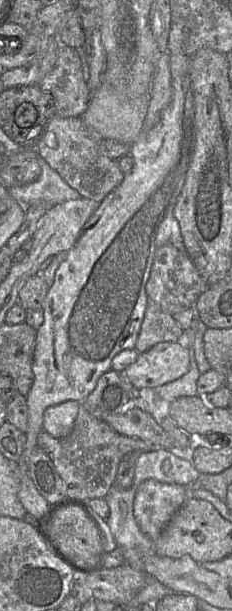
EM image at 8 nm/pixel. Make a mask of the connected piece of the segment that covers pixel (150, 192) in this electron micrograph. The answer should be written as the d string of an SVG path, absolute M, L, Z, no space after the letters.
M174 17L171 18L171 27L170 27L170 32L169 32L169 37L168 37L168 44L167 44L167 51L169 53L170 73L171 73L171 86L172 86L172 98L171 98L171 101L170 101L169 105L167 106L167 108L162 113L159 123L153 129L151 129L147 133L143 133L143 127L142 127L141 135L129 147L129 153L128 154L133 159L133 168L132 168L131 172L129 174L126 174L125 177L124 177L124 180L122 181L122 183L115 190L113 190L111 193L109 193L99 203L99 208L91 215L91 217L85 223L85 225L83 226L83 228L82 228L82 230L81 230L81 232L80 232L80 234L79 234L79 236L78 236L78 238L77 238L77 240L75 242L75 244L65 254L65 259L63 260L63 262L59 265L58 269L56 270L55 277L54 277L54 282L53 282L52 286L49 287L49 289L48 289L48 292L47 292L45 300L44 300L43 307L42 307L42 312L44 314L44 322L41 325L41 327L37 330L37 336L36 336L34 361L33 361L33 366L32 366L33 373L34 373L34 383L32 385L32 388L31 388L30 392L26 396L26 402L27 402L27 407L28 407L28 428L27 428L27 431L25 432L26 443L24 445L24 449L23 449L23 452L22 452L21 456L20 456L19 460L17 461L17 464L19 465L19 467L28 467L29 457L30 457L32 451L34 450L34 448L36 448L38 446L37 445L37 438L38 438L38 435L40 434L40 432L43 430L43 415L44 415L45 410L47 408L51 407L51 406L60 404L60 403L65 402L65 401L77 401L79 403L82 403L87 398L87 396L95 389L99 378L104 373L106 373L106 372L111 370L113 358L123 350L134 349L135 348L135 345L136 345L136 342L137 342L137 339L138 339L138 335L139 335L140 330L141 330L142 322L143 322L143 319L144 319L144 316L145 316L146 308L147 308L148 303L149 303L149 299L148 299L148 296L147 296L147 293L146 293L146 285L147 285L147 281L148 281L148 279L150 277L150 273L151 273L151 269L152 269L152 265L153 265L153 261L154 261L154 257L155 257L155 252L156 252L156 249L157 249L157 246L156 246L156 243L155 243L156 234L157 234L157 231L158 231L158 228L159 228L161 222L163 221L163 219L165 218L167 213L172 211L174 206L175 206L175 204L177 203L179 194L180 194L181 189L182 189L182 187L184 185L184 182L185 182L186 173L187 173L187 170L188 170L188 167L189 167L189 164L190 164L190 160L191 160L191 157L192 157L192 151L193 151L194 99L193 99L193 94L192 94L192 90L191 90L191 80L190 80L190 75L189 75L190 59L191 58L188 55L186 55L186 53L184 51L184 32L183 32L183 27L184 27L184 22L183 22L182 19L174 18Z

